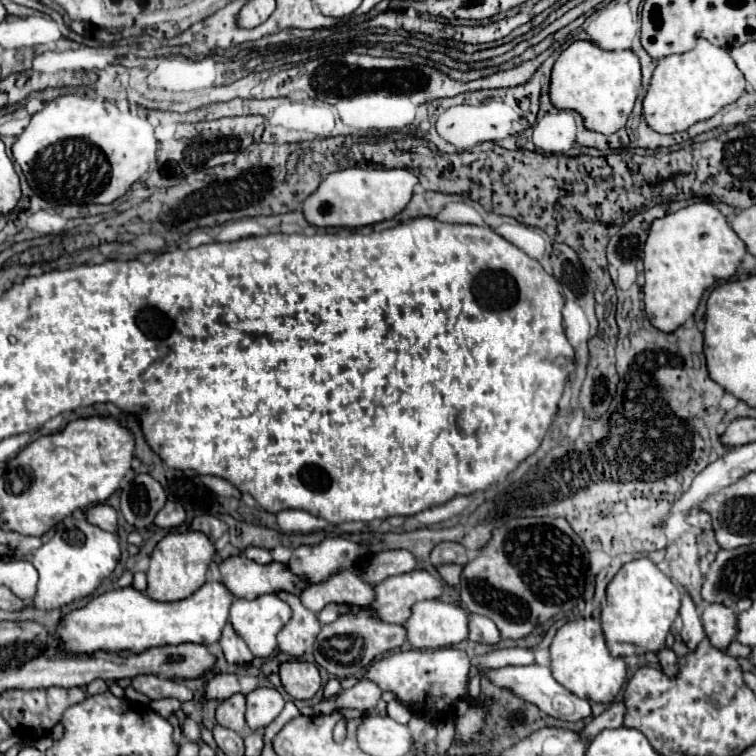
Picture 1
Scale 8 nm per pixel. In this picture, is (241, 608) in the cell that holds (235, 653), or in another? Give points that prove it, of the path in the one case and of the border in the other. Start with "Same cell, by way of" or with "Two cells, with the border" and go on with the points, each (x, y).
Two cells, with the border (228, 619), (238, 632), (238, 635), (241, 635), (248, 644), (253, 658)

